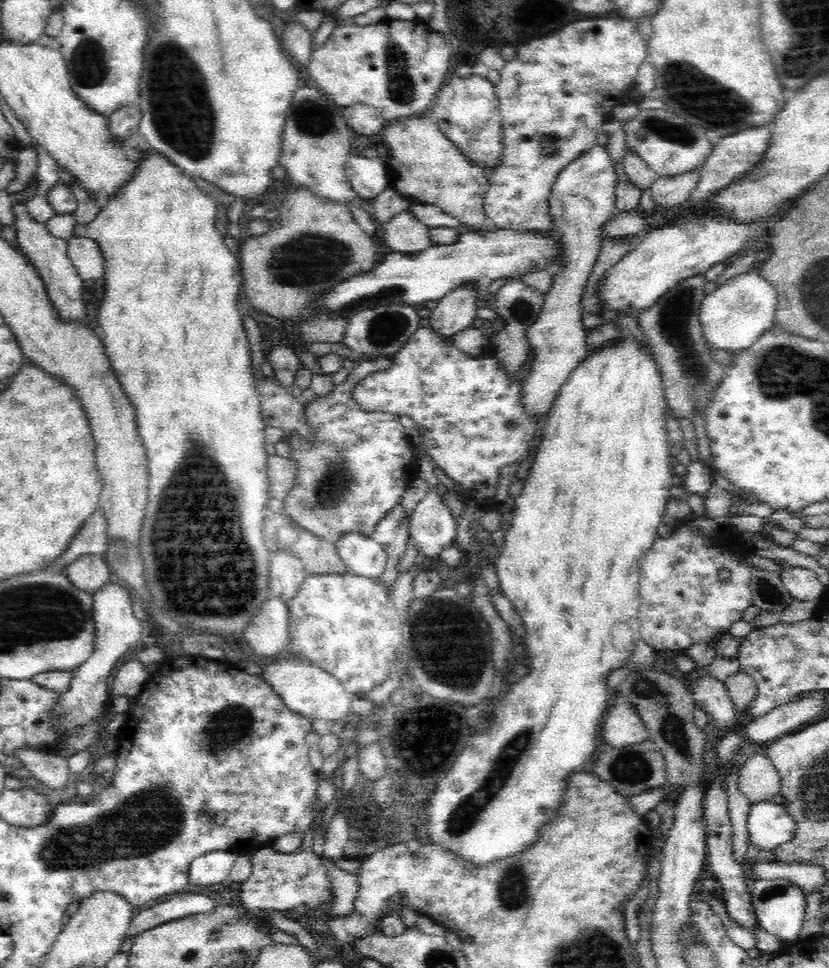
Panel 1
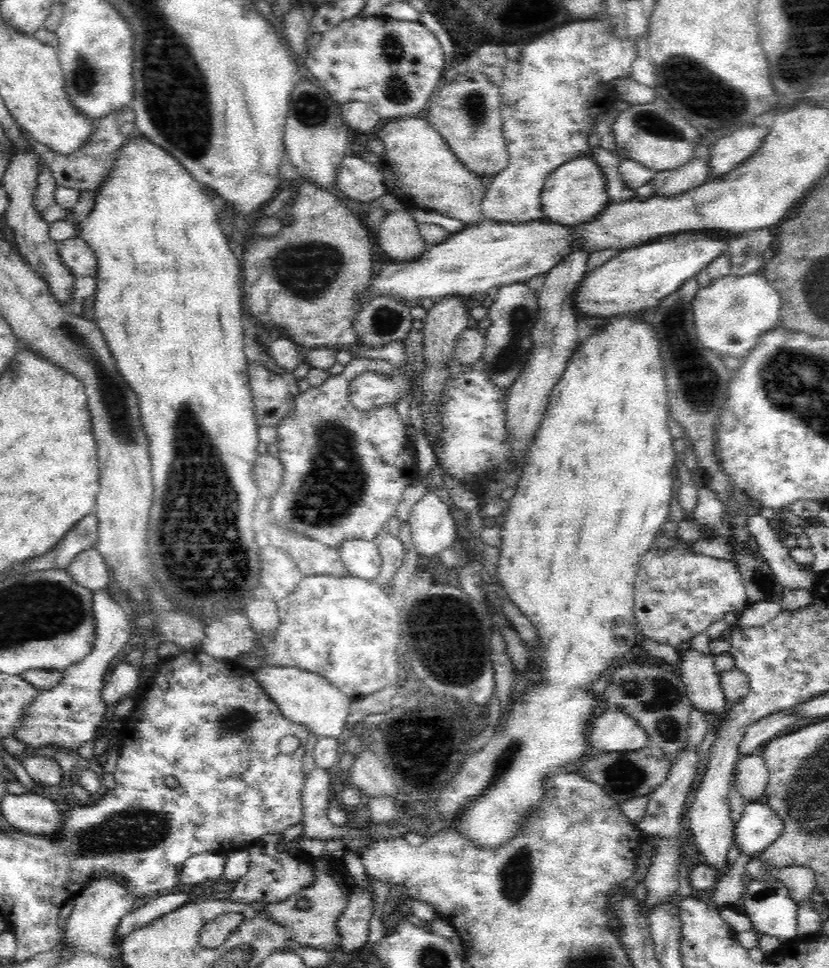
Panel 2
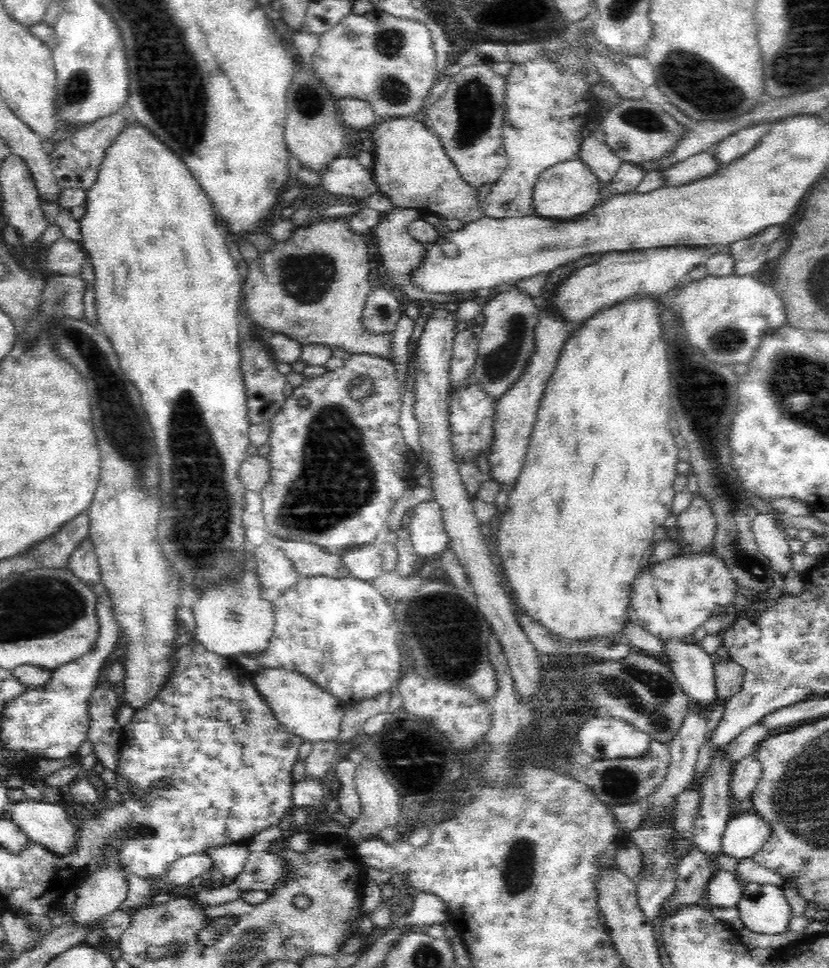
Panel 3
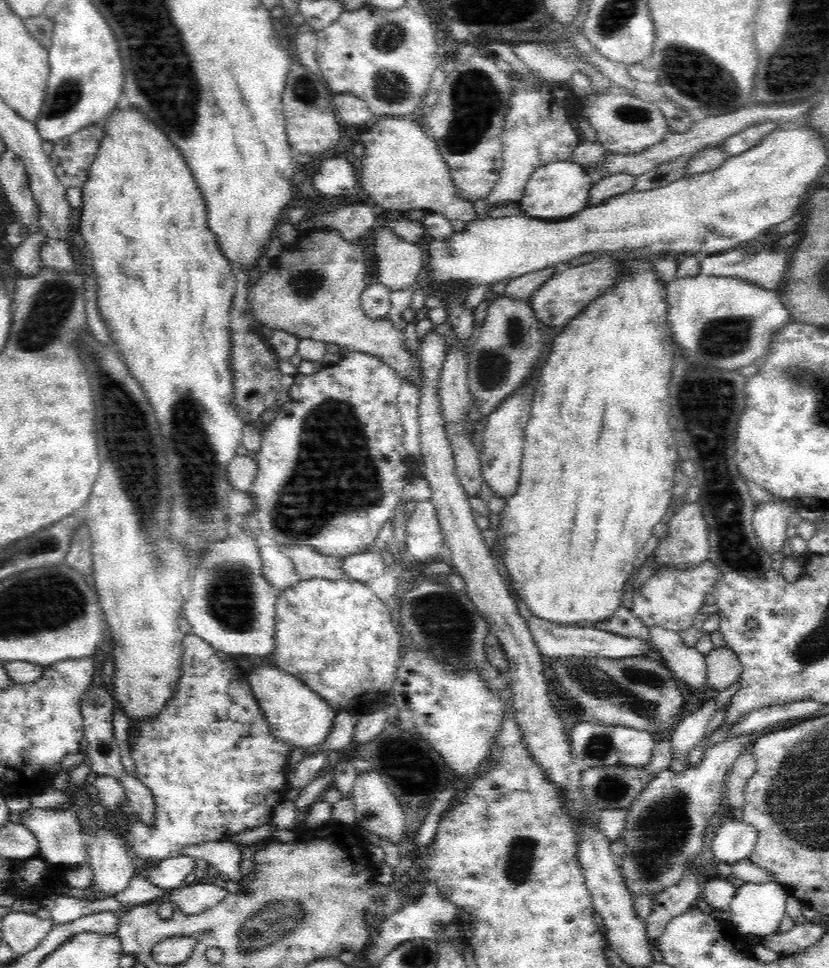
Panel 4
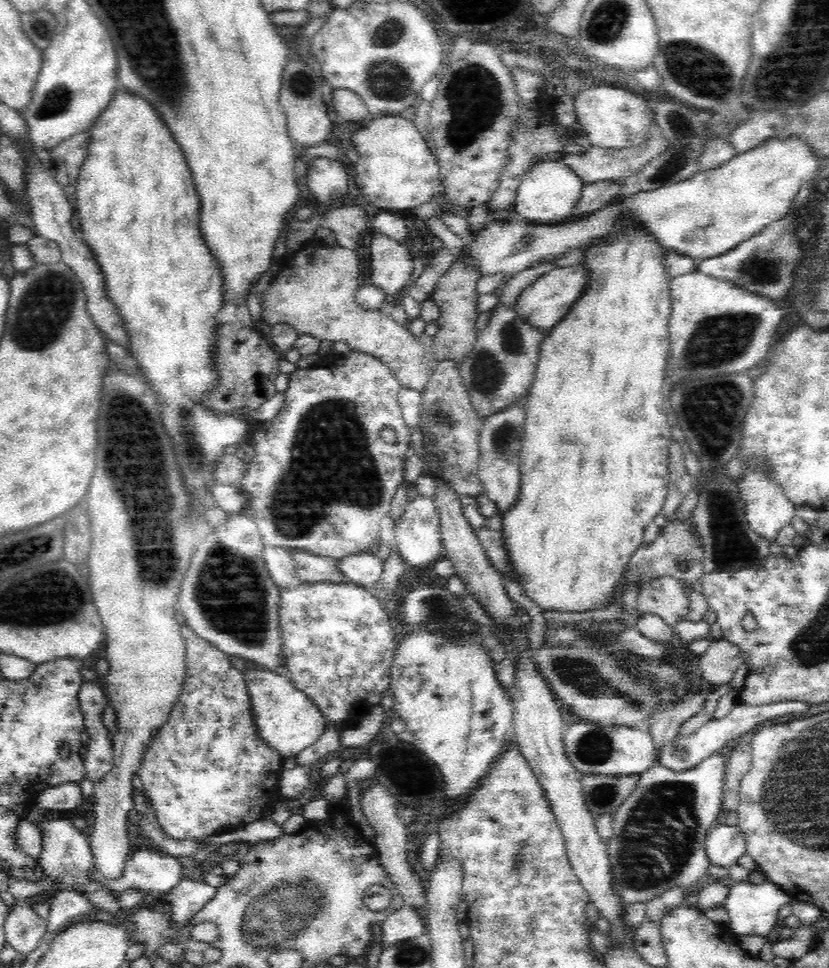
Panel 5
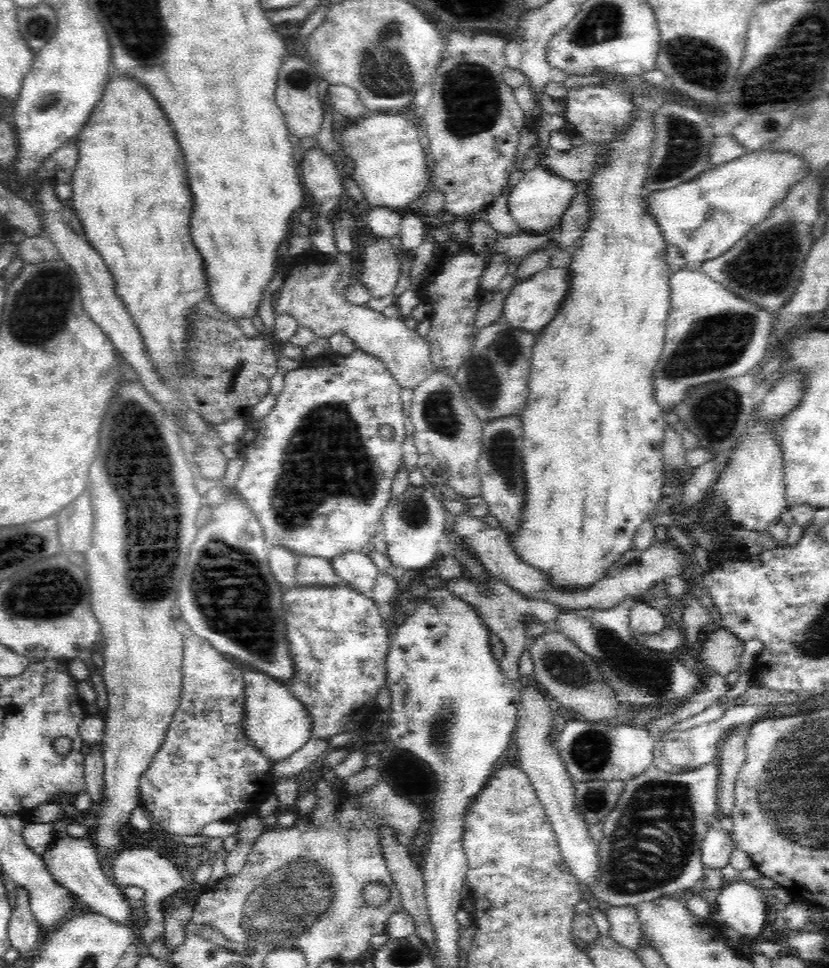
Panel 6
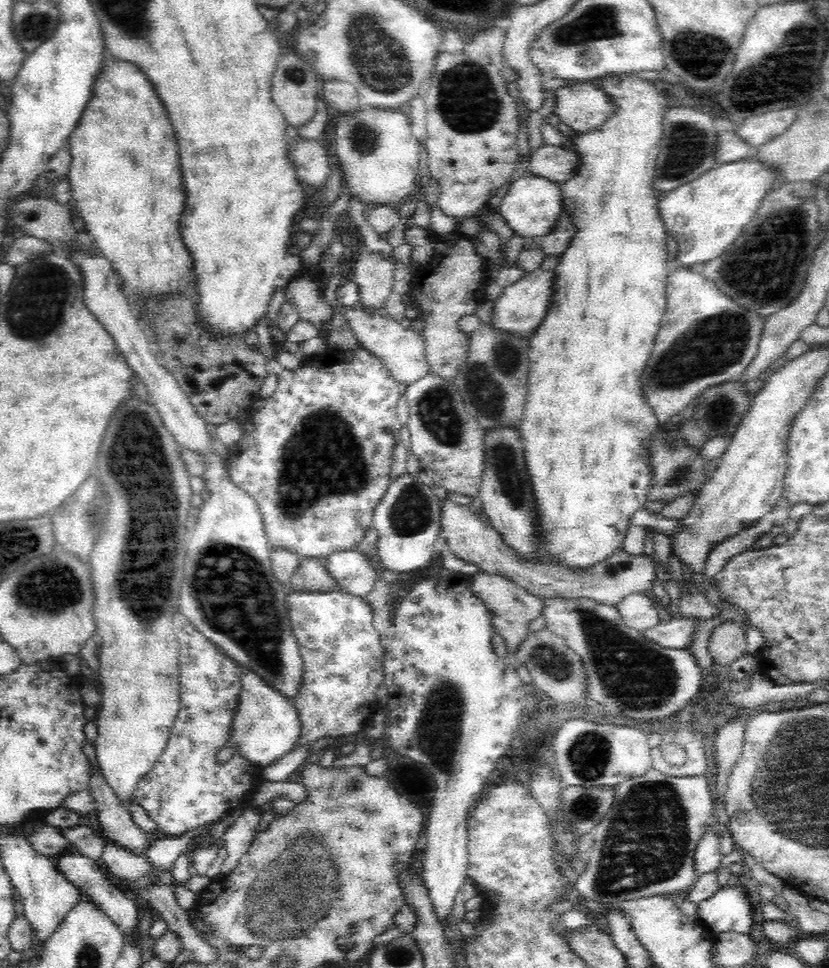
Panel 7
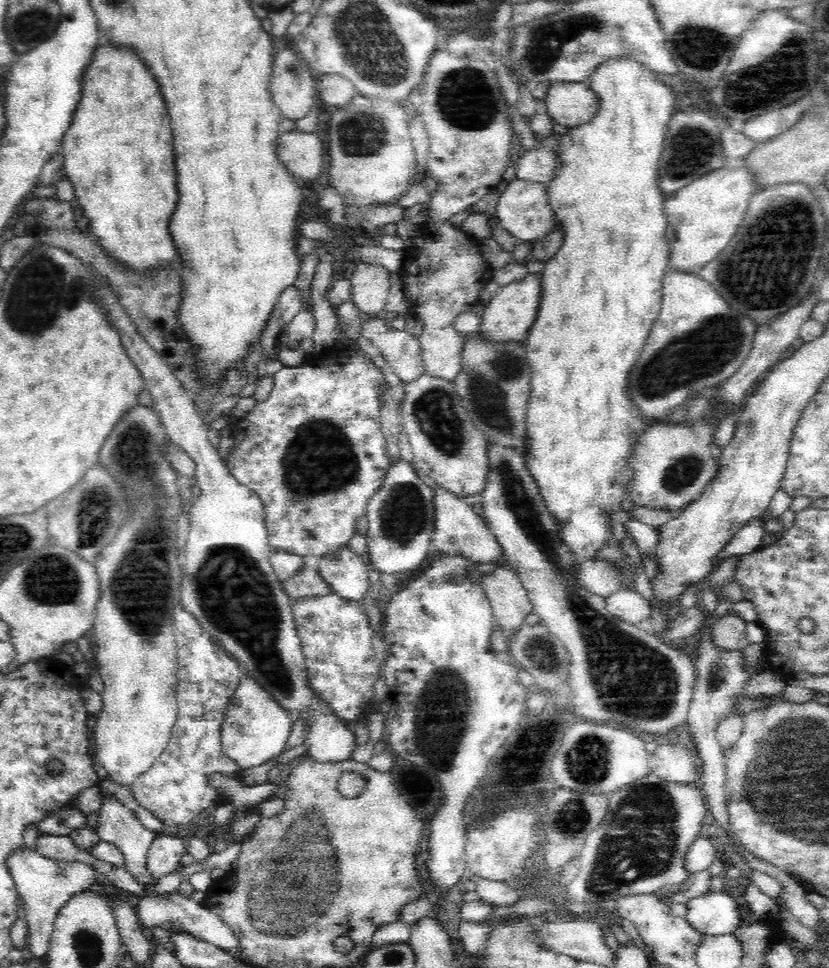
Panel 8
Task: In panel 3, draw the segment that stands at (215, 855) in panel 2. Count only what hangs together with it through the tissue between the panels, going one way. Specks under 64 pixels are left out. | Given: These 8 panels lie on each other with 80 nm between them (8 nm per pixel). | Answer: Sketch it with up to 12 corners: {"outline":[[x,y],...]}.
{"outline":[[206,853],[174,860],[164,880],[188,886],[204,872],[215,872],[214,859]]}

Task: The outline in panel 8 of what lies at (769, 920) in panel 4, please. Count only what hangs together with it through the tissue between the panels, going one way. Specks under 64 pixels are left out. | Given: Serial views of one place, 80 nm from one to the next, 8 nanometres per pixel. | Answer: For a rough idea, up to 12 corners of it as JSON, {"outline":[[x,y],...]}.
{"outline":[[728,892],[688,900],[684,919],[701,935],[733,933],[740,905]]}

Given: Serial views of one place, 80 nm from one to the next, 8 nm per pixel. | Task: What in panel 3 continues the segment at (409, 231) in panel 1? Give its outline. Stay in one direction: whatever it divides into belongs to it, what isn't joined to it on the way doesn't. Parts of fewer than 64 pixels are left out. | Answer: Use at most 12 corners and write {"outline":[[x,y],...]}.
{"outline":[[396,207],[375,227],[385,281],[416,301],[461,303],[455,293],[424,292],[411,281],[423,243],[408,233],[424,216]]}

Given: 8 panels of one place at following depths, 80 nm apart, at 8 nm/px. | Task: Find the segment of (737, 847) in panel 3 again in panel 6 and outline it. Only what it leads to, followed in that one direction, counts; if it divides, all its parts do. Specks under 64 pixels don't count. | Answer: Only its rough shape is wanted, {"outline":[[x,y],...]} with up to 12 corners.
{"outline":[[708,829],[700,850],[704,868],[728,866],[733,833]]}

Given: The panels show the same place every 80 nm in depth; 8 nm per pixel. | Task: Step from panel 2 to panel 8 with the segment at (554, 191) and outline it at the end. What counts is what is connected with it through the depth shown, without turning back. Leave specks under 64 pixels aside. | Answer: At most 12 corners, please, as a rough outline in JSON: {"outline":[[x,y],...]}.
{"outline":[[514,179],[494,214],[518,241],[557,225],[546,185]]}

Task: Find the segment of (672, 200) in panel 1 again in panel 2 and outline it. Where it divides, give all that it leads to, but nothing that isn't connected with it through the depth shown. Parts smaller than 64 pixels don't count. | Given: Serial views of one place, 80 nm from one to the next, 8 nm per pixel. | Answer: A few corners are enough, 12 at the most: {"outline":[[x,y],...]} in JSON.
{"outline":[[700,153],[681,168],[656,173],[655,194],[676,196],[706,182],[710,162]]}

